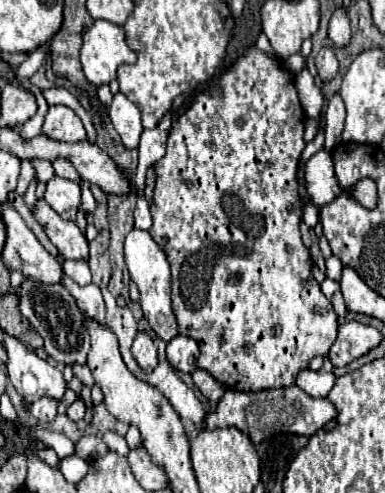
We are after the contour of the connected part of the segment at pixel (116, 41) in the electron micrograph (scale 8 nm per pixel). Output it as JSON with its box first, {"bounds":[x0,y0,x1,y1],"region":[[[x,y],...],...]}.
{"bounds":[81,20,135,88],"region":[[[101,20],[83,34],[81,66],[87,82],[95,88],[109,84],[115,78],[117,66],[135,62],[135,58],[133,50],[125,44],[123,26]]]}

